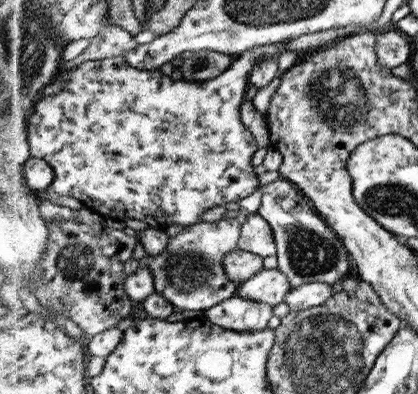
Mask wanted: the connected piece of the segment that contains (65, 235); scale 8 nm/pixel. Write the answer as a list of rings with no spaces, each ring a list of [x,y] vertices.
[[[53,220],[52,222],[48,222],[48,226],[50,227],[50,238],[48,239],[49,242],[49,249],[47,249],[47,253],[45,253],[45,257],[42,258],[40,261],[40,265],[44,269],[44,280],[42,284],[34,289],[34,305],[40,307],[43,311],[50,310],[53,314],[56,315],[63,315],[65,318],[71,318],[73,321],[76,321],[87,333],[88,336],[94,337],[99,335],[100,333],[109,331],[109,329],[113,329],[117,327],[120,323],[123,323],[129,315],[131,315],[131,311],[133,311],[133,301],[134,299],[127,293],[126,290],[126,281],[129,275],[126,274],[124,270],[125,263],[133,257],[133,253],[135,253],[135,249],[137,247],[141,247],[141,239],[140,237],[127,235],[123,229],[115,229],[113,227],[107,226],[104,224],[82,224],[79,221],[75,220]]]

